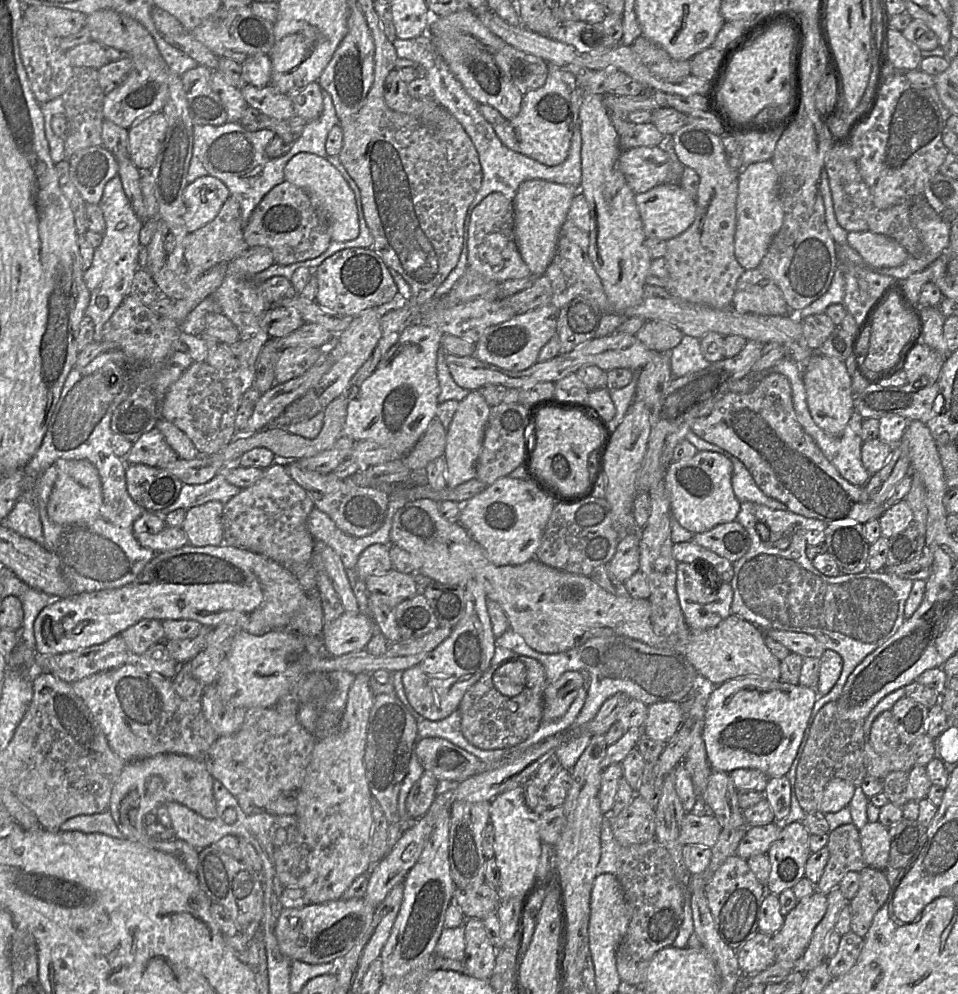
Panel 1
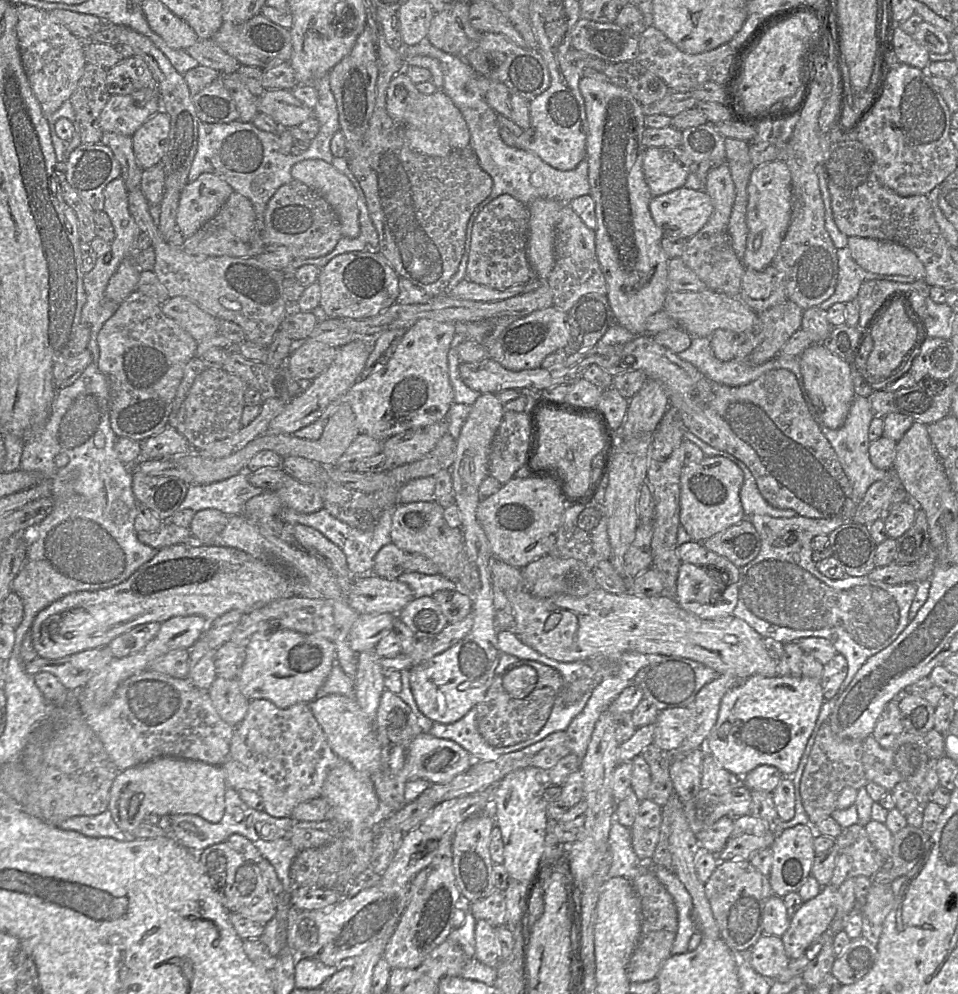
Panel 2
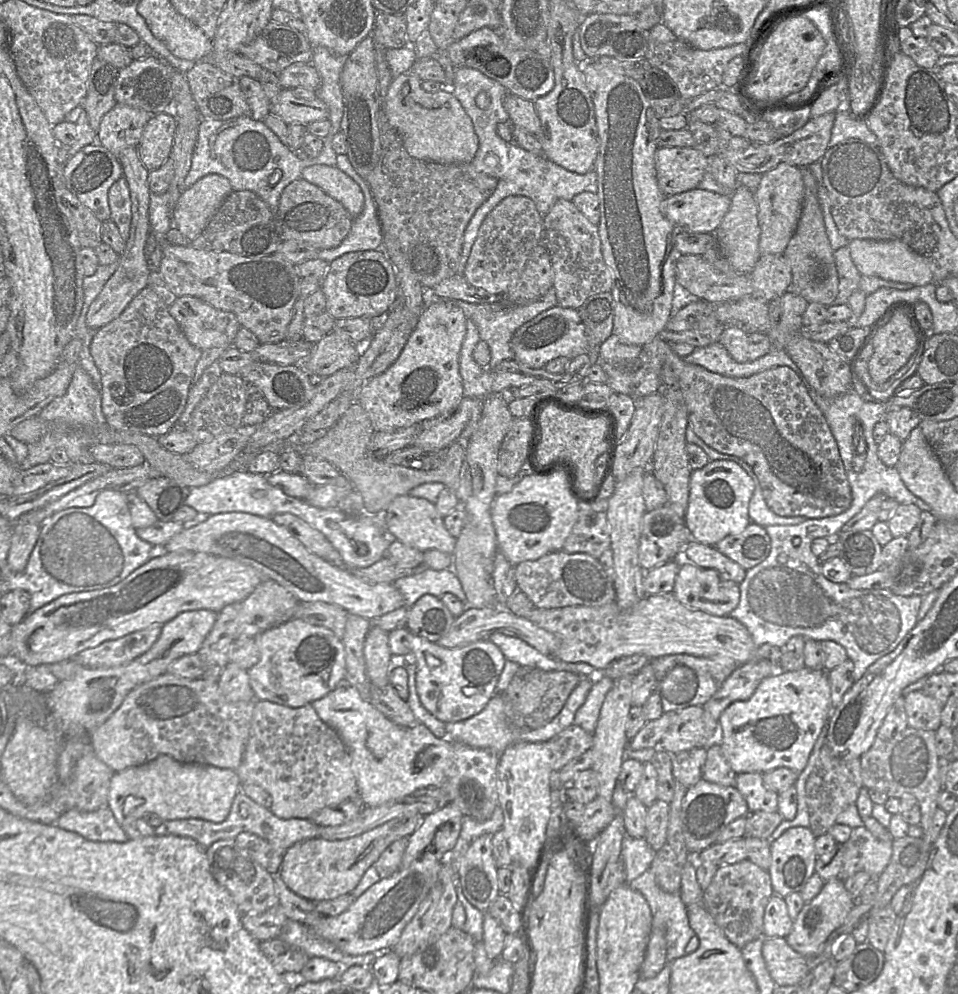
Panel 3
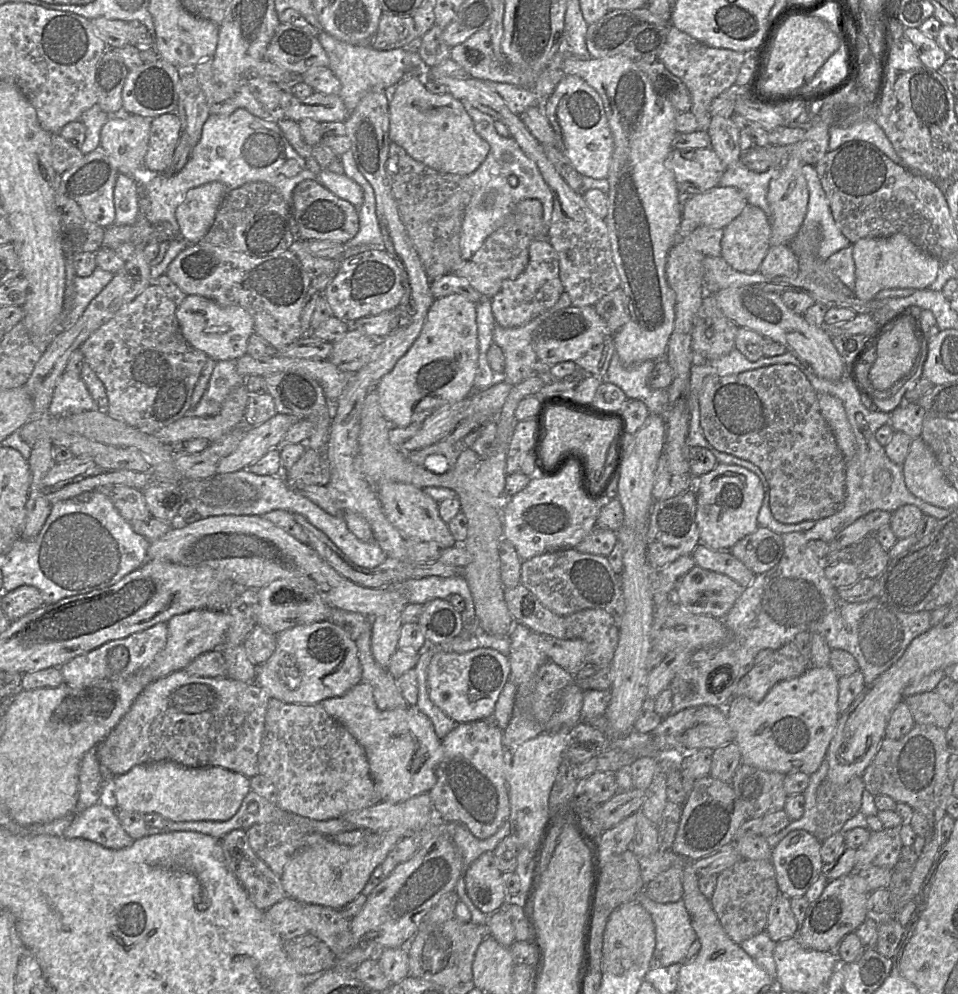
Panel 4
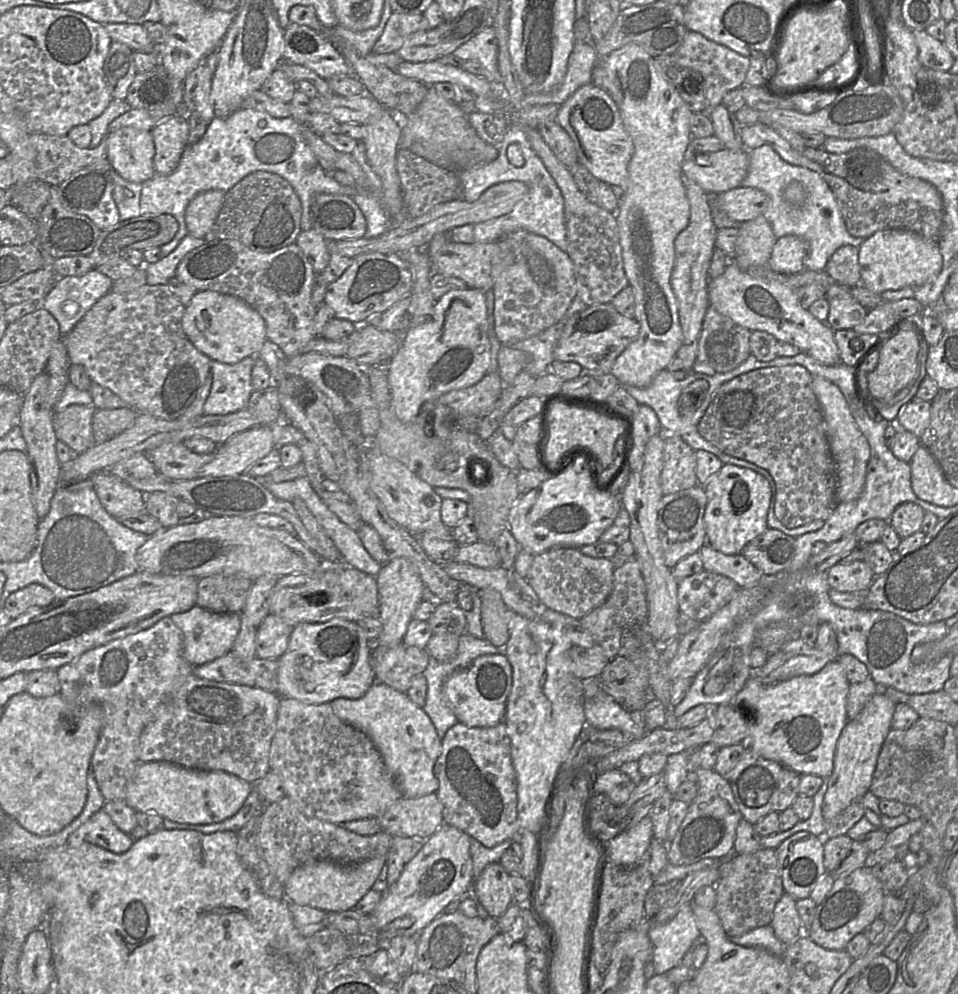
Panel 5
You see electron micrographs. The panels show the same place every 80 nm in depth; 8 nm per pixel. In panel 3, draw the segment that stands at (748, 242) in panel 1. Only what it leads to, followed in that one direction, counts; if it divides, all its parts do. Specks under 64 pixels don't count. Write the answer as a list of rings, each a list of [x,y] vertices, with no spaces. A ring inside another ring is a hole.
[[[787,163],[762,174],[757,190],[753,193],[758,208],[760,226],[760,254],[782,254],[797,227],[804,201],[804,183],[801,168]]]

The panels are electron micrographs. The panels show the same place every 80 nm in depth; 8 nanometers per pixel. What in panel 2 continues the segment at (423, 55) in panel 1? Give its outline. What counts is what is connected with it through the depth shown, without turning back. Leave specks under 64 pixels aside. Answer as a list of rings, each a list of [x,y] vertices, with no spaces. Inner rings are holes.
[[[428,38],[415,45],[404,45],[401,50],[396,51],[407,56],[432,57],[439,62],[443,73],[443,85],[439,90],[442,90],[460,111],[470,133],[470,148],[477,157],[481,169],[493,181],[490,195],[475,208],[469,219],[465,232],[464,251],[457,271],[449,280],[446,288],[448,290],[465,278],[473,224],[478,214],[489,202],[502,194],[508,194],[525,205],[529,205],[538,198],[553,199],[569,204],[574,198],[590,193],[588,162],[584,159],[573,170],[560,171],[549,166],[532,152],[506,145],[499,135],[498,114],[485,99],[490,80],[475,71],[462,57],[436,48]]]

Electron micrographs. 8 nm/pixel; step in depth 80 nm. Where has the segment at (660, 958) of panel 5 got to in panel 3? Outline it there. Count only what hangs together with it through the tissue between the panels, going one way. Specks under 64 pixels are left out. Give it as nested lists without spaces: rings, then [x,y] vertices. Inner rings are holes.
[[[647,870],[629,883],[647,901],[652,913],[652,926],[665,926],[667,962],[685,955],[685,948],[695,932],[689,925],[686,906],[680,893],[667,893],[656,883],[654,874]]]

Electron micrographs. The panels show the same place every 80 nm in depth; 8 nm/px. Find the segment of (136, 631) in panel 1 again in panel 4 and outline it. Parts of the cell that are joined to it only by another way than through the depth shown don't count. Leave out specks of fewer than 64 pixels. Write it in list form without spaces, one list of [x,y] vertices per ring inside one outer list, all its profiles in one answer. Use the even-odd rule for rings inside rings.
[[[160,622],[152,627],[133,633],[126,638],[112,640],[86,654],[77,656],[60,667],[63,681],[70,687],[82,689],[98,680],[122,679],[150,663],[165,647],[167,642],[167,623]]]

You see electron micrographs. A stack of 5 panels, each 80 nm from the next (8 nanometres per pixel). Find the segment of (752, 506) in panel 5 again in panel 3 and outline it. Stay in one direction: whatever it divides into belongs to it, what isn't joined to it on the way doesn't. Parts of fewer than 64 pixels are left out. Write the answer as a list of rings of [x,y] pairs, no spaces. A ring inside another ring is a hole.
[[[711,460],[703,468],[692,470],[684,515],[684,522],[692,539],[714,547],[724,537],[741,533],[751,522],[748,506],[754,487],[751,477],[732,461]]]

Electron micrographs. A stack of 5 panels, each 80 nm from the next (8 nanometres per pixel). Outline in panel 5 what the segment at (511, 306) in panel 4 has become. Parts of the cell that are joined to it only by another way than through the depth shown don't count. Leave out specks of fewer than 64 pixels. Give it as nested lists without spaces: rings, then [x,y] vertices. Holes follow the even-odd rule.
[[[521,230],[502,239],[511,245],[514,261],[494,282],[494,330],[502,346],[513,347],[562,323],[569,316],[577,287],[571,259],[546,238]]]

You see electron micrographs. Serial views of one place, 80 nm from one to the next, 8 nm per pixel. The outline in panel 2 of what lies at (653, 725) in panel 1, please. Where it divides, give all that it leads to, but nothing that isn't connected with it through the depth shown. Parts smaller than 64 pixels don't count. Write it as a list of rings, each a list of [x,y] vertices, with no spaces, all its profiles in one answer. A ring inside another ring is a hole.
[[[693,707],[660,710],[654,723],[654,744],[667,752],[679,748],[694,726]]]

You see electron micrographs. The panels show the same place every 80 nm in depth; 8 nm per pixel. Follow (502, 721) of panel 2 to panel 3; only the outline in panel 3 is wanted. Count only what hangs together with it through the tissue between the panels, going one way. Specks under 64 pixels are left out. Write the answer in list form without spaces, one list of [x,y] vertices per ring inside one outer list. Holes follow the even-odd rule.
[[[538,667],[520,668],[508,688],[499,694],[505,724],[517,731],[531,731],[544,726],[560,712],[569,694],[584,678],[590,677],[567,671],[546,671]]]

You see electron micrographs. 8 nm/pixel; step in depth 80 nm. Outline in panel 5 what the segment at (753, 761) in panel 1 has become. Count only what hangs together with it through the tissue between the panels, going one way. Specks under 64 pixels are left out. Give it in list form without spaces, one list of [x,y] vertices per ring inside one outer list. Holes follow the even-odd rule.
[[[837,661],[820,671],[775,684],[763,684],[748,678],[730,704],[746,709],[743,718],[749,724],[746,746],[763,758],[776,761],[799,774],[828,779],[833,772],[837,741],[848,722],[846,704],[849,681]]]

